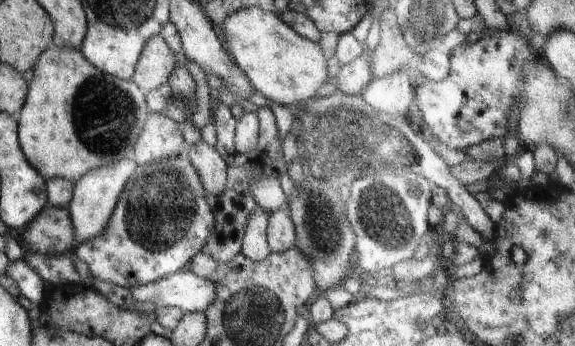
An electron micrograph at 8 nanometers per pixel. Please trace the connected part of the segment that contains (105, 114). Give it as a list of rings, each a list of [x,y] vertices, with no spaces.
[[[54,44],[39,55],[25,104],[19,112],[18,140],[27,162],[48,181],[51,178],[81,178],[85,172],[121,162],[133,152],[135,140],[142,132],[148,106],[144,92],[131,80],[126,81],[97,70],[80,49],[57,48]]]

